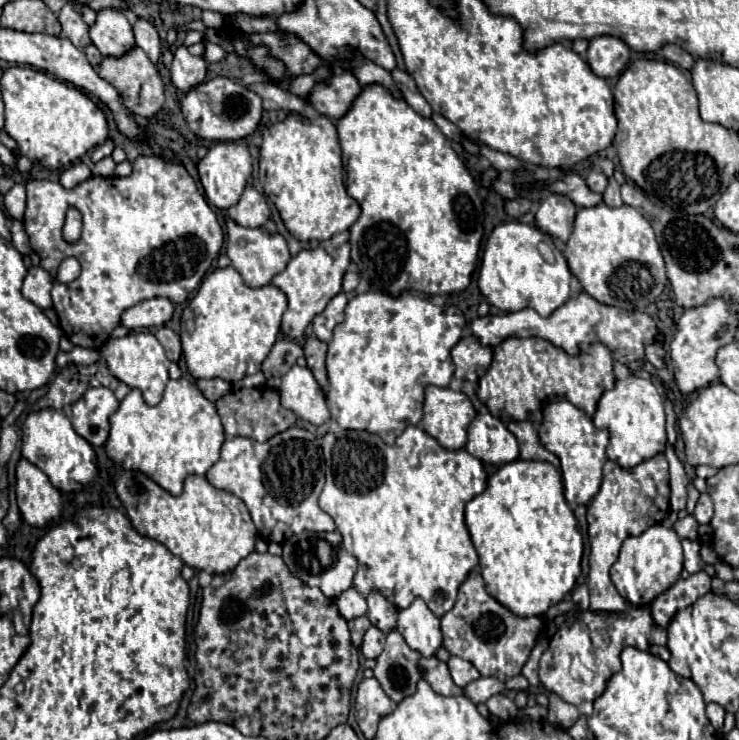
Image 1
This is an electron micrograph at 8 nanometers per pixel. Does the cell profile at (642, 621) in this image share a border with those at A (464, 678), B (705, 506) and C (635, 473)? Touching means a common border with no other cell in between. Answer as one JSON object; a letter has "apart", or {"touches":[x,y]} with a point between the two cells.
{"A":"apart","B":"apart","C":{"touches":[608,611]}}

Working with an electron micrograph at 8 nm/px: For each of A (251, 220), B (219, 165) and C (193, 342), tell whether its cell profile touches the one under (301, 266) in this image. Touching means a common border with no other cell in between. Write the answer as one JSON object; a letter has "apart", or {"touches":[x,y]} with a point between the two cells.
{"A":"apart","B":"apart","C":{"touches":[287,303]}}

